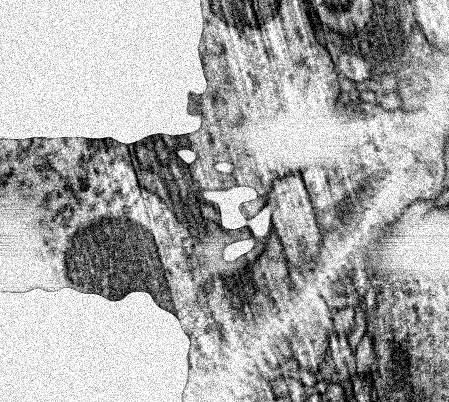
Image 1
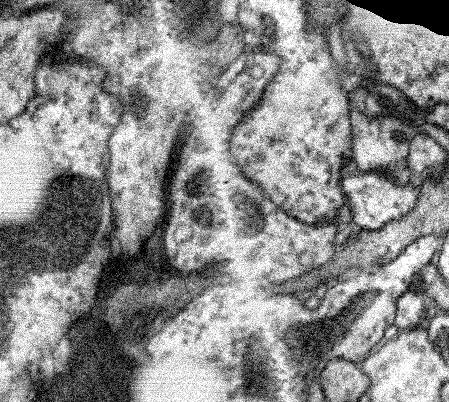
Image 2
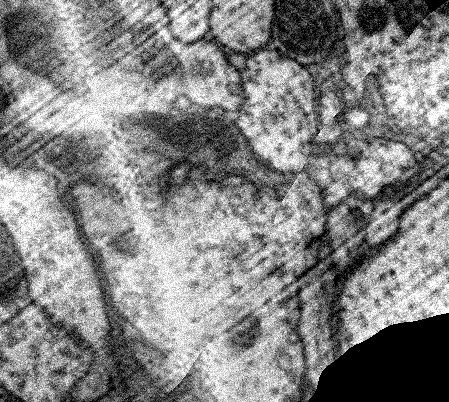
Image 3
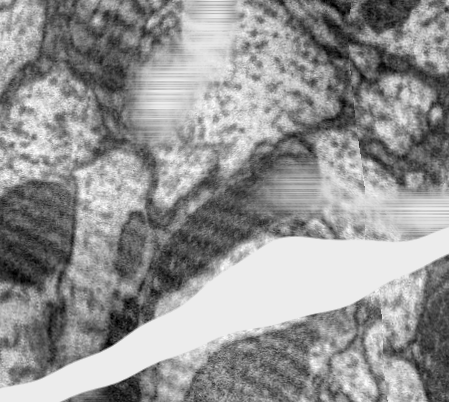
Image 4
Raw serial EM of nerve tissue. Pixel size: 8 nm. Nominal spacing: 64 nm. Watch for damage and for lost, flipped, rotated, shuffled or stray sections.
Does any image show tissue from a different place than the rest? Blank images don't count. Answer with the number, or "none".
1

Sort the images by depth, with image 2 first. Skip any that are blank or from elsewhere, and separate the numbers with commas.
2, 3, 4

